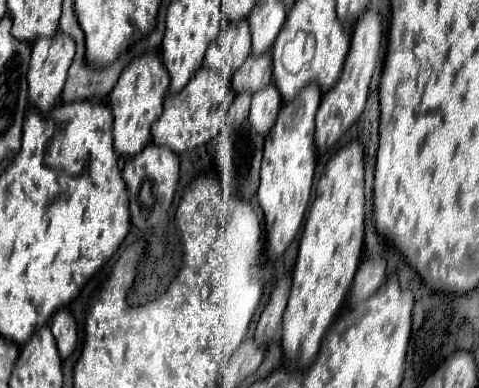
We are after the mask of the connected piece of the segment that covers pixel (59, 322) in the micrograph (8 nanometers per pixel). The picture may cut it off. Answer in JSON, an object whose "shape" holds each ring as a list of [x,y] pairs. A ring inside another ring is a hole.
{"shape":[[[61,310],[53,316],[51,330],[57,340],[57,348],[59,348],[61,358],[63,360],[69,358],[77,348],[77,322],[75,322],[75,318],[67,310]]]}

